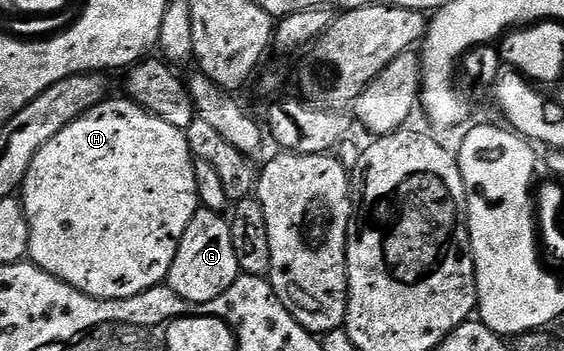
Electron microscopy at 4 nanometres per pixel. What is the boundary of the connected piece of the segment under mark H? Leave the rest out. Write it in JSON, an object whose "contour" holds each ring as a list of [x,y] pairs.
{"contour":[[[109,97],[90,107],[80,114],[72,123],[66,124],[56,136],[50,136],[42,148],[30,160],[30,166],[20,183],[18,197],[24,205],[26,220],[30,224],[28,258],[38,268],[50,272],[58,280],[78,288],[91,298],[133,298],[147,290],[153,290],[167,279],[170,264],[174,264],[174,256],[178,252],[178,244],[190,224],[196,211],[201,209],[198,192],[194,184],[194,159],[188,147],[188,135],[185,131],[174,128],[174,124],[166,124],[158,116],[144,110],[139,104],[127,97]]]}

